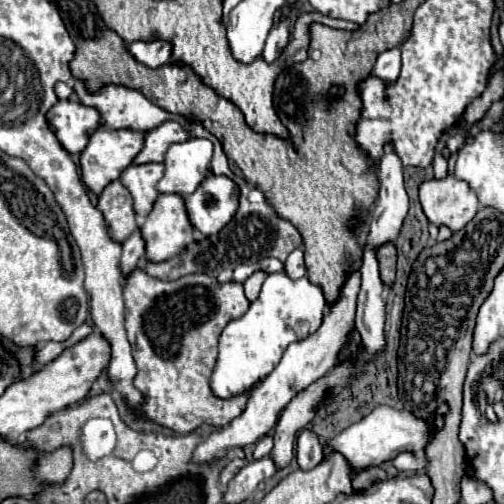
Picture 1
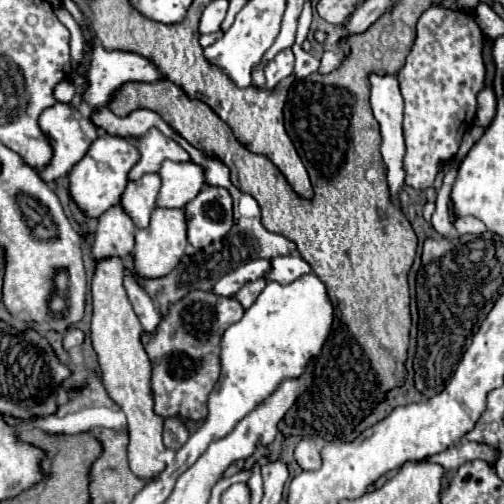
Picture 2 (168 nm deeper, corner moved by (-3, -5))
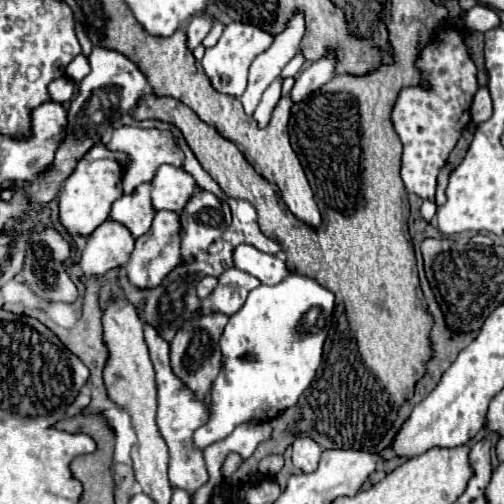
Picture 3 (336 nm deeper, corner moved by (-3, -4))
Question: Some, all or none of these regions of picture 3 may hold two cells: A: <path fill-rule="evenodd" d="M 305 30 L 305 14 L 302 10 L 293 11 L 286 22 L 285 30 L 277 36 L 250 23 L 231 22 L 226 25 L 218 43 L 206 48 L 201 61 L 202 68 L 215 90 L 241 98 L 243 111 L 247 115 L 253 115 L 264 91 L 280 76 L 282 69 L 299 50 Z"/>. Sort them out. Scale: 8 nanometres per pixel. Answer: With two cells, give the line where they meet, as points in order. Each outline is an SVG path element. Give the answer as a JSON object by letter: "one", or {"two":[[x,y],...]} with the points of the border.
{"A":{"two":[[275,36],[269,46],[249,64],[246,88],[241,97]]}}

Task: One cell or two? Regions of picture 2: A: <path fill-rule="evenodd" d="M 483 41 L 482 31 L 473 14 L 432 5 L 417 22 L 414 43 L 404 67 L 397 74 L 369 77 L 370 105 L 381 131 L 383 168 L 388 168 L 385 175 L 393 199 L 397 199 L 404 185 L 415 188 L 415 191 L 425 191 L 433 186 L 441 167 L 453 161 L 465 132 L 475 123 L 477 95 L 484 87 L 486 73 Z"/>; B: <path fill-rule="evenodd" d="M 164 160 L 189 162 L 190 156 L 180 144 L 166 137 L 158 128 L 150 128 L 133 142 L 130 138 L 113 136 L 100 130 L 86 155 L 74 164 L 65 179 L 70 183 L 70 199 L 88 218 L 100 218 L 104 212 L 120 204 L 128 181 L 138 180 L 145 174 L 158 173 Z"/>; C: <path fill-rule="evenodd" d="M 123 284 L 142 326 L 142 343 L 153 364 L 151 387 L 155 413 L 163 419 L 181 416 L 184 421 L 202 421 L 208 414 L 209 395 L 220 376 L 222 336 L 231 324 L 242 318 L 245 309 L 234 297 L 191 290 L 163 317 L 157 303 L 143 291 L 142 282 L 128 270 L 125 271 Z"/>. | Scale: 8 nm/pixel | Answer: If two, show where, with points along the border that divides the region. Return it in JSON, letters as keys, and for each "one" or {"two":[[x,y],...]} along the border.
{"A":{"two":[[397,74],[402,99],[405,149],[401,163],[405,184]]},"B":{"two":[[133,141],[138,158],[128,172],[129,180]]},"C":{"two":[[163,317],[151,335],[143,333]]}}

